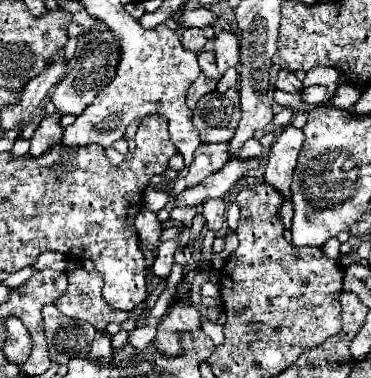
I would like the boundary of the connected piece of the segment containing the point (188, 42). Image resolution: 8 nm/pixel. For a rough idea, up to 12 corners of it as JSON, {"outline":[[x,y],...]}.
{"outline":[[194,27],[180,33],[184,49],[200,53],[206,45],[202,29]]}

